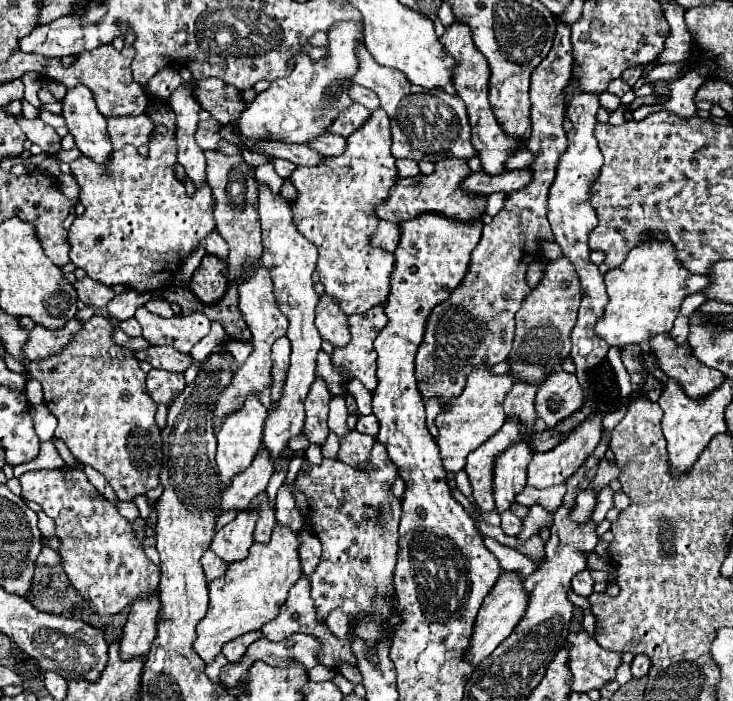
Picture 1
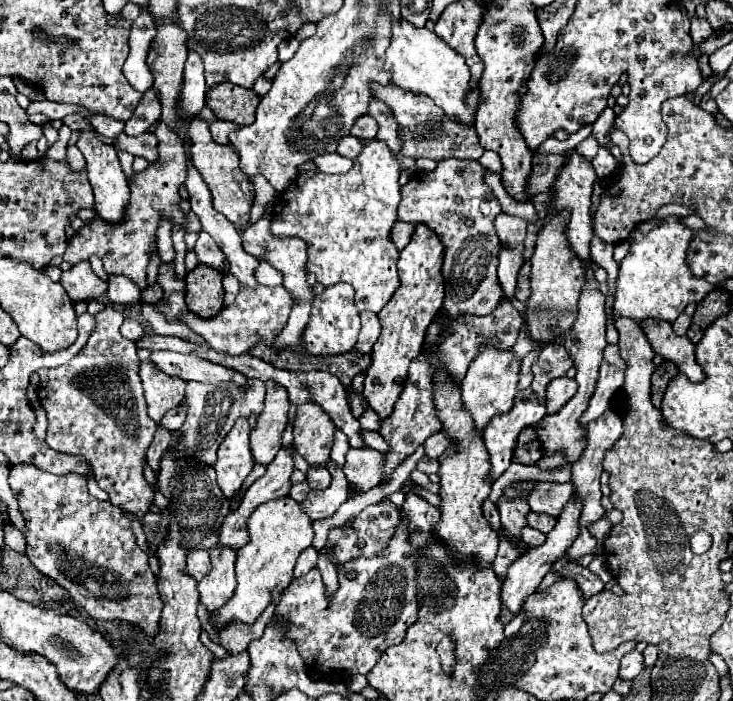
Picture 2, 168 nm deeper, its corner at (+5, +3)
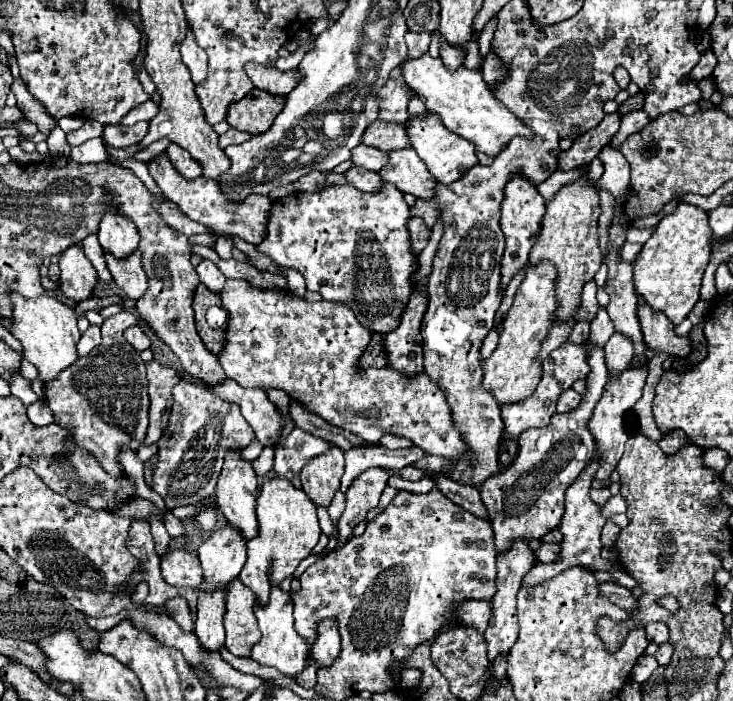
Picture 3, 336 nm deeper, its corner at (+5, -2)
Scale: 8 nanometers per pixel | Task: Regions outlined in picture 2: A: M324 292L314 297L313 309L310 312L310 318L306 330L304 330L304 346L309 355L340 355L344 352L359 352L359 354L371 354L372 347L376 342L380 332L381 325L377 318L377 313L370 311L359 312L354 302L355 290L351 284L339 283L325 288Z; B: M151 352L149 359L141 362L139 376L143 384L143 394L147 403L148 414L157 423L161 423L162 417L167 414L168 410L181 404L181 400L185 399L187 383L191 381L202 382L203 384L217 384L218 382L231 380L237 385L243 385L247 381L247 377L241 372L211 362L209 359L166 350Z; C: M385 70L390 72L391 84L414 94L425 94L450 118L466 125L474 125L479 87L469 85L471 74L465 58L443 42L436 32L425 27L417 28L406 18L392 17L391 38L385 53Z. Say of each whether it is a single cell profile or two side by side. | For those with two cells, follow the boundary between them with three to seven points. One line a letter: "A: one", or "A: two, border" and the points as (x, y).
A: two, border (359, 312), (360, 327), (353, 349)
B: two, border (150, 358), (164, 373), (180, 377), (187, 382)
C: one

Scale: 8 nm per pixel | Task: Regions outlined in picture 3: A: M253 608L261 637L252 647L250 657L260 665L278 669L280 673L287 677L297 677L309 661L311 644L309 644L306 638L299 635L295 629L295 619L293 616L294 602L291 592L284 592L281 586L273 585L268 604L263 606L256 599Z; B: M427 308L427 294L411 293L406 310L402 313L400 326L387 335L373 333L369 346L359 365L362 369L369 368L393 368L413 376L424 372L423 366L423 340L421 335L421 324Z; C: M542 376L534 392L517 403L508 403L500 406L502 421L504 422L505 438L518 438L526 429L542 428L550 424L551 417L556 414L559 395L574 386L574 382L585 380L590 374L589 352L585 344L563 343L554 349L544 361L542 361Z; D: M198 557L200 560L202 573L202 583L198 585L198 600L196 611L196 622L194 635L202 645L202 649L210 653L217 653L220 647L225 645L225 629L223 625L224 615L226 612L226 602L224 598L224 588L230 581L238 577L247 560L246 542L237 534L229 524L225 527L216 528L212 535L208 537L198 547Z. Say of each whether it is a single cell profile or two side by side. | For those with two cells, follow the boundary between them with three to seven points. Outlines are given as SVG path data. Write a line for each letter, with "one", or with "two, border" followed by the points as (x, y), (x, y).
A: one
B: two, border (384, 335), (383, 349), (387, 359), (387, 367)
C: one
D: two, border (223, 589), (221, 587), (208, 591), (202, 589), (198, 592)

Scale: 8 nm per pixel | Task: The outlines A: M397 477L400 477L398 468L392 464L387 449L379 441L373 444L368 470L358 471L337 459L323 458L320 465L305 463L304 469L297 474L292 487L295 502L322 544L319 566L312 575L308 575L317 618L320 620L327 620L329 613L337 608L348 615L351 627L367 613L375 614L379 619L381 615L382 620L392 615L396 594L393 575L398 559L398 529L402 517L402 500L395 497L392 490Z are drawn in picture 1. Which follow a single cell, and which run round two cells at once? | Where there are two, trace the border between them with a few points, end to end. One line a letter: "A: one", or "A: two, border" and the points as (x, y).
A: one

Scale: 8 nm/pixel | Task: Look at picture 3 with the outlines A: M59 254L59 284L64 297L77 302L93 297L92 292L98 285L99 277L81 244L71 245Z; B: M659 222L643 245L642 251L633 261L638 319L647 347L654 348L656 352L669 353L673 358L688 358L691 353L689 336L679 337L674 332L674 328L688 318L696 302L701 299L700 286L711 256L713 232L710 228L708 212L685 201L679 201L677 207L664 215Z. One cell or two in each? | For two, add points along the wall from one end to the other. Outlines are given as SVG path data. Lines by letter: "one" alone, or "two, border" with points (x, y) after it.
A: one
B: two, border (637, 294), (653, 310), (661, 311), (674, 325)

